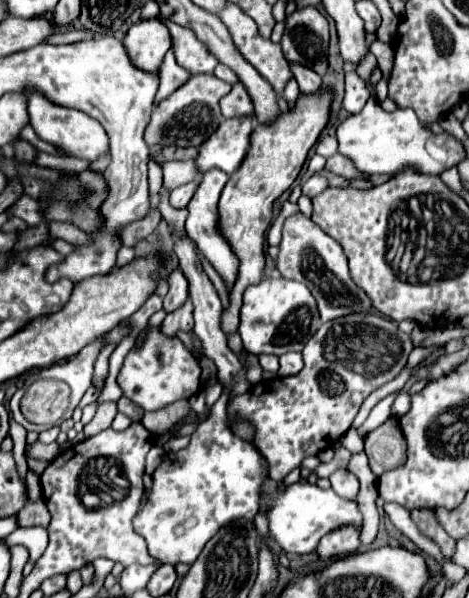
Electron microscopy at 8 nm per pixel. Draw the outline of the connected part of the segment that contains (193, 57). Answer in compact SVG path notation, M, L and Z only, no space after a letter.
M161 18L171 32L173 38L173 50L175 50L175 58L177 64L183 66L185 70L189 70L191 74L199 74L199 72L213 72L213 68L219 64L215 56L209 54L209 50L197 40L197 36L193 34L193 30L183 28L179 24L173 24L165 18Z

